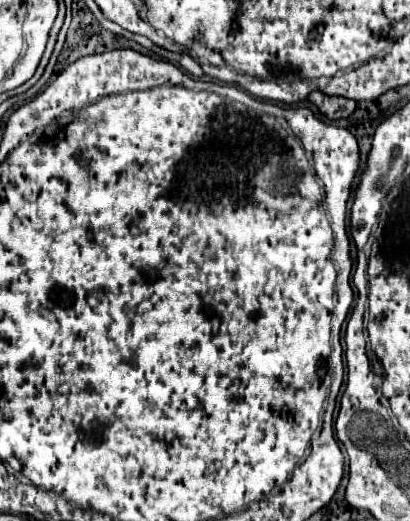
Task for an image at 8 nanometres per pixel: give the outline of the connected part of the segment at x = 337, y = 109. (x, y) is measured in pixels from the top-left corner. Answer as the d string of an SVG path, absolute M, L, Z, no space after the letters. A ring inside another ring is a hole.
M312 91L308 99L328 117L328 119L342 119L348 117L356 109L356 101L336 95L326 95L322 91Z

